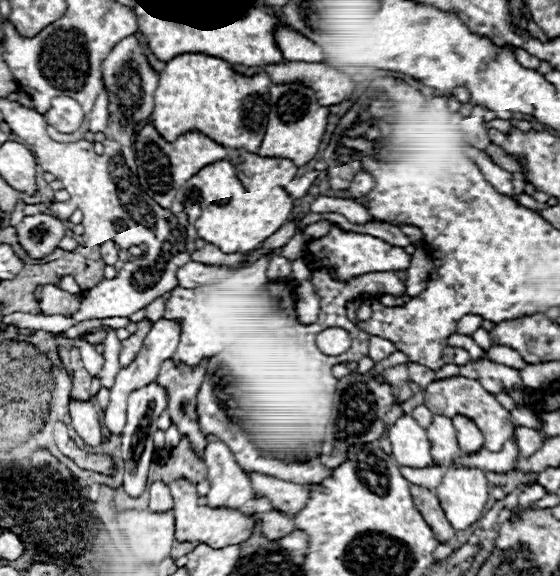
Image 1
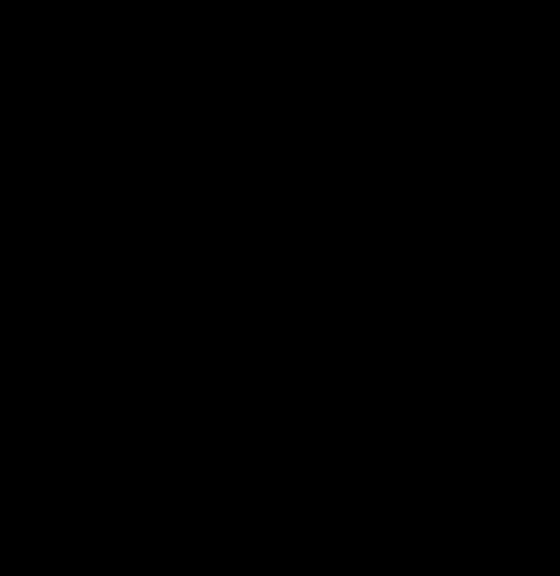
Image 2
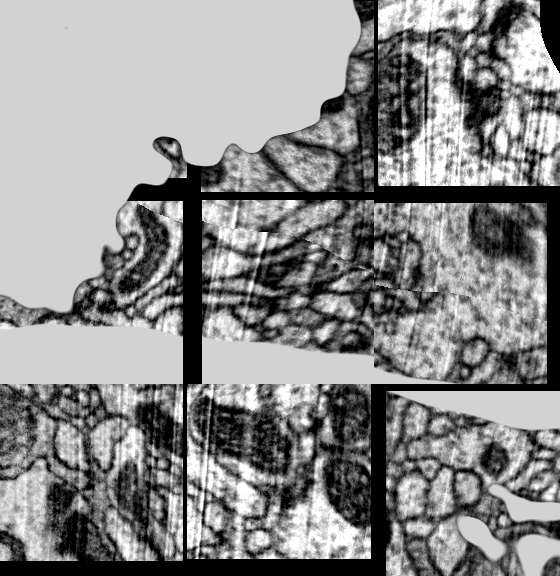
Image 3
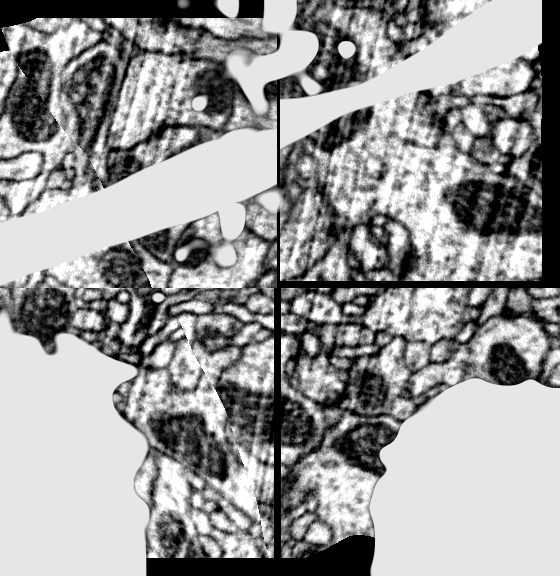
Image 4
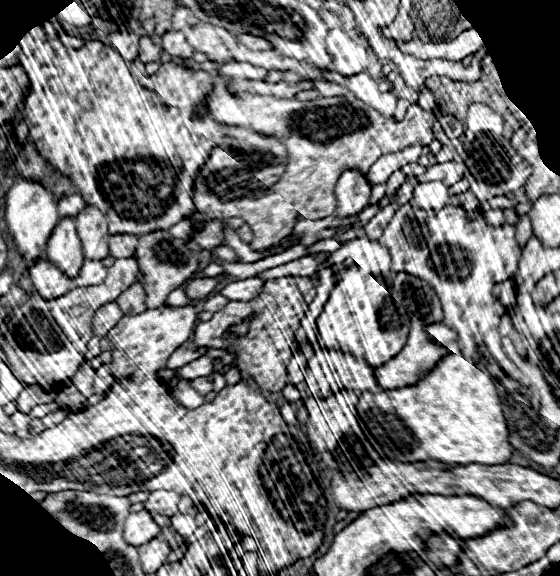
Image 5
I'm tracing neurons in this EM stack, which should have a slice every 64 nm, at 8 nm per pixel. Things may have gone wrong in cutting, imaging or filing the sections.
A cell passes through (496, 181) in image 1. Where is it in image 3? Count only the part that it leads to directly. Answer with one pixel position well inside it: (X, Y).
(489, 123)

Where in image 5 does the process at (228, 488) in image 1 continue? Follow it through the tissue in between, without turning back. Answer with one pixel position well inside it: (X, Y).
(174, 43)

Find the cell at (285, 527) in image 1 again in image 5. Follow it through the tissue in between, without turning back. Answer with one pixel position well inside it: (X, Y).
(149, 50)

